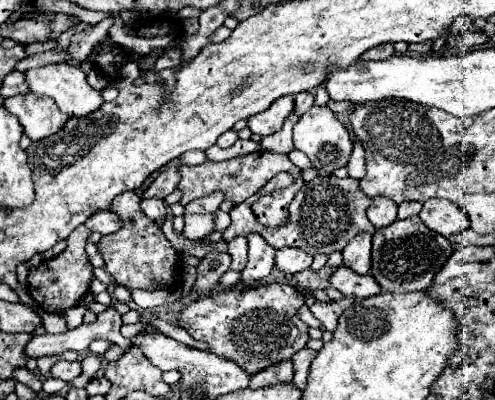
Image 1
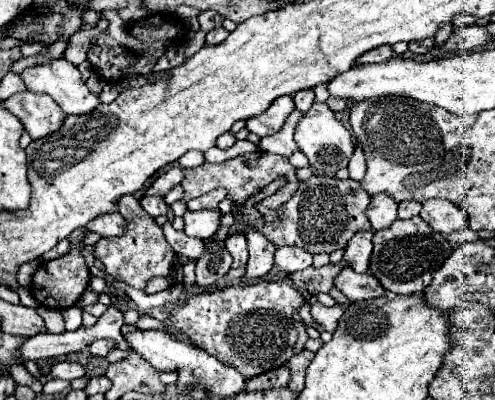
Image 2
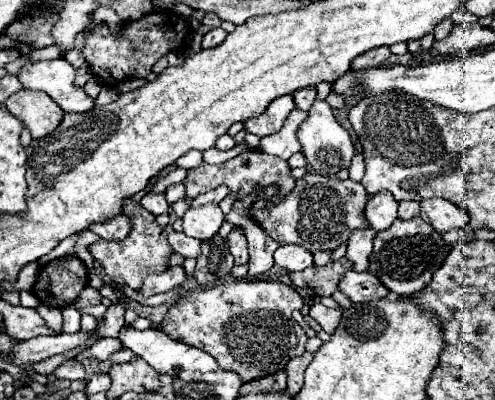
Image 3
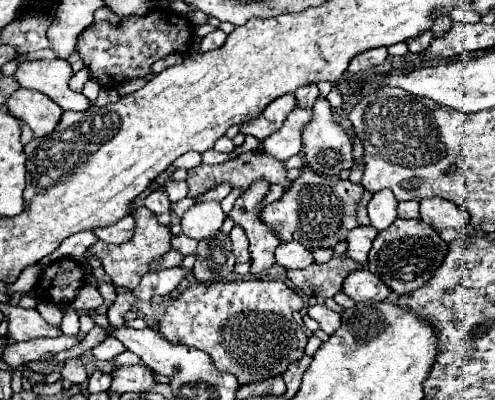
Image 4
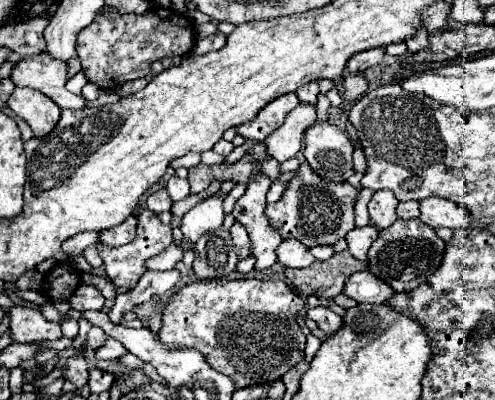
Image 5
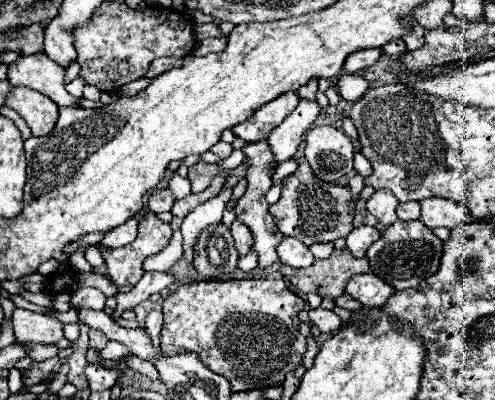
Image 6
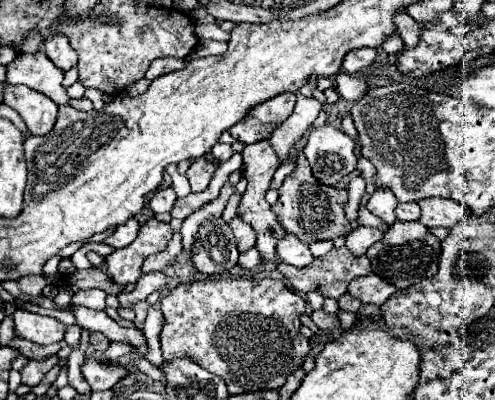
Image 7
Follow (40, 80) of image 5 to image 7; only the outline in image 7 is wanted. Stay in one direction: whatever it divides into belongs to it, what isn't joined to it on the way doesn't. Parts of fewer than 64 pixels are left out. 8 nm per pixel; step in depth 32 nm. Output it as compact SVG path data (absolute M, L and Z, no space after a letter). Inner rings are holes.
M42 50L34 54L18 54L18 58L6 68L8 84L24 84L36 92L42 92L56 104L70 104L70 96L62 86L64 72L60 72L60 68L56 68L56 64L52 64Z

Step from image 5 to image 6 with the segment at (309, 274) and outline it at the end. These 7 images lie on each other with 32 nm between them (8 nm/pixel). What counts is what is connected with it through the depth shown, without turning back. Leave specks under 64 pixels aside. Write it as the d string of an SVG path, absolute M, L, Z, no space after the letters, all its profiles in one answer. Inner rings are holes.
M348 248L334 250L326 260L314 260L308 268L290 268L282 266L282 274L286 280L302 294L316 292L322 298L338 298L344 294L346 282L360 272L370 272L366 258L354 258Z

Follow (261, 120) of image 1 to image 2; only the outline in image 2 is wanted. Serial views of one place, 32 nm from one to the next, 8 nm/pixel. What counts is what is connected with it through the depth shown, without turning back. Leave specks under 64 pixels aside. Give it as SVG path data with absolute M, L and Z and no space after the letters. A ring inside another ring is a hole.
M280 96L280 100L274 100L266 112L262 112L260 116L252 116L246 122L246 128L252 134L258 134L260 138L276 134L292 110L294 110L292 96Z

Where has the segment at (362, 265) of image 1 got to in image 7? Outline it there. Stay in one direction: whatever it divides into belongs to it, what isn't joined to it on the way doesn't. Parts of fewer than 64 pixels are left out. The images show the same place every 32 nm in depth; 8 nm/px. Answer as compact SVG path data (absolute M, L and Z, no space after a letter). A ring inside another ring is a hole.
M358 226L346 236L346 248L354 256L364 256L366 250L382 238L382 232L378 228L368 228L368 226Z

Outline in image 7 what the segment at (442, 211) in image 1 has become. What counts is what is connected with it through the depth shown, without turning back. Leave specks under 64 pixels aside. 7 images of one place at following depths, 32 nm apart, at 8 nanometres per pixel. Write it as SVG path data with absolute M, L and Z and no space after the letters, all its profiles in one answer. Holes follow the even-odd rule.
M426 198L418 202L422 208L420 222L428 228L444 226L454 228L460 220L466 218L466 208L460 202L448 200L448 198Z

